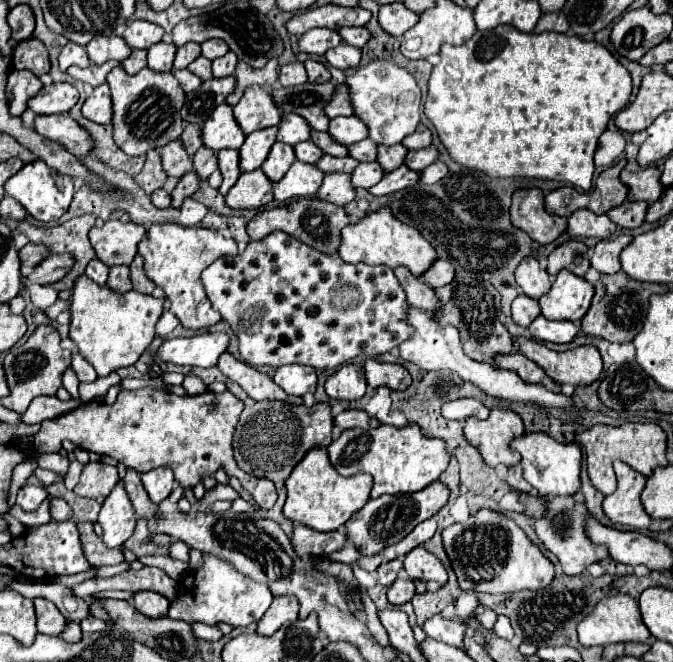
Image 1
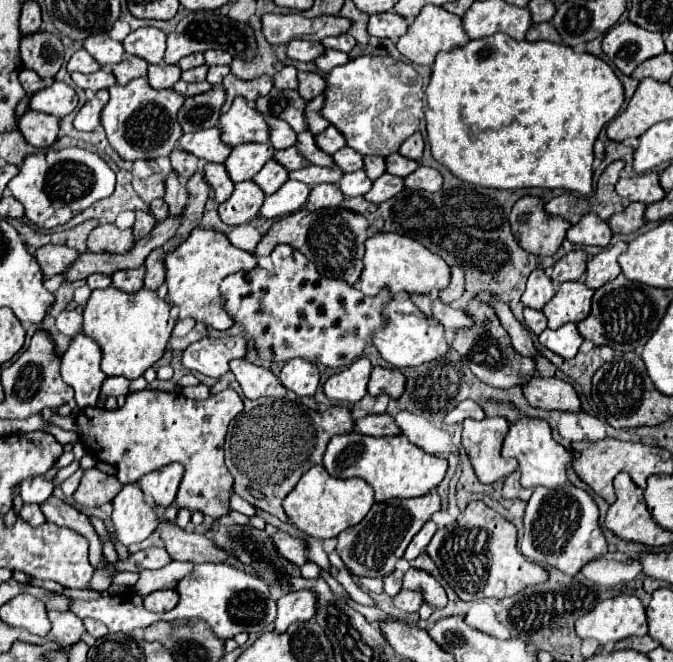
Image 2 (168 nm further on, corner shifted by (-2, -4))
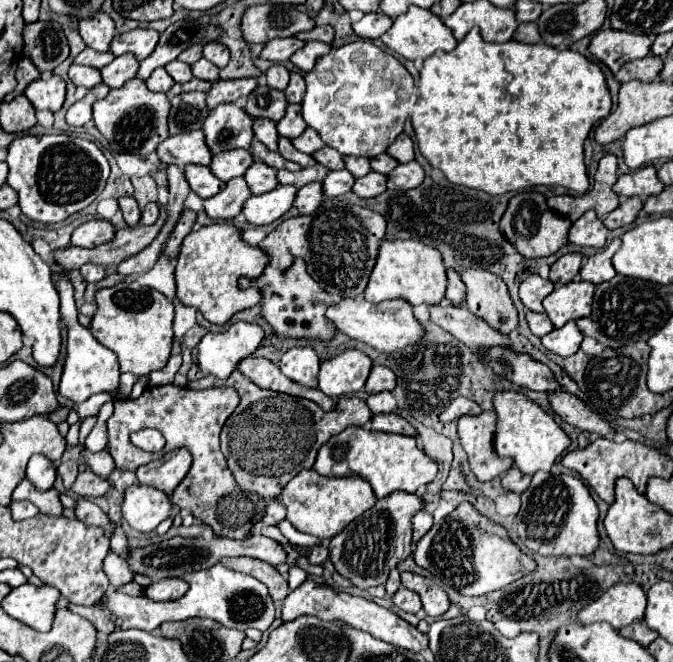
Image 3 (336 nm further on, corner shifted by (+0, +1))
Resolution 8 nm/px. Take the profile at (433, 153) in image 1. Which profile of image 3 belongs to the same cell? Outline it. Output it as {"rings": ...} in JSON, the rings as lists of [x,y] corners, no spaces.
{"rings":[[[380,153],[380,155],[372,157],[372,171],[384,173],[384,175],[388,175],[388,171],[392,171],[392,169],[398,167],[398,165],[400,165],[400,163],[398,163],[394,157],[390,157],[388,153]]]}

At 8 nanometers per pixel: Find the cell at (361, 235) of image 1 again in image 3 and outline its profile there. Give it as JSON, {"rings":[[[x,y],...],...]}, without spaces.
{"rings":[[[384,239],[380,243],[378,259],[364,291],[366,301],[380,303],[386,299],[402,297],[408,299],[412,305],[420,303],[436,305],[442,301],[444,293],[446,293],[446,267],[442,263],[440,251],[412,239],[396,239],[396,241]]]}

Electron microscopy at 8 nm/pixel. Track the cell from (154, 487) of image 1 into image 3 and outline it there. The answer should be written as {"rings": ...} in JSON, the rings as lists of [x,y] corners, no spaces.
{"rings":[[[176,449],[168,455],[164,455],[164,459],[158,459],[158,461],[152,461],[148,465],[138,467],[136,475],[138,475],[138,481],[142,485],[156,487],[156,489],[164,491],[166,495],[170,495],[174,491],[174,487],[188,473],[190,463],[192,463],[190,453],[186,449]]]}

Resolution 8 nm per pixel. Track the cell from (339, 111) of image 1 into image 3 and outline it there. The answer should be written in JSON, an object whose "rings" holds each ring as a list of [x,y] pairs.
{"rings":[[[290,103],[288,105],[288,111],[286,111],[284,119],[278,123],[280,135],[290,137],[290,139],[296,139],[296,135],[300,135],[308,127],[306,121],[302,119],[302,115],[300,115],[300,109],[302,109],[300,103]]]}

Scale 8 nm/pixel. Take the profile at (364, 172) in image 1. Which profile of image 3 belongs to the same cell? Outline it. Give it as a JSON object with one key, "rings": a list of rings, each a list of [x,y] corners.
{"rings":[[[340,169],[340,171],[330,171],[322,183],[324,187],[324,195],[326,197],[338,197],[338,195],[344,195],[352,189],[354,185],[354,177],[348,169]]]}

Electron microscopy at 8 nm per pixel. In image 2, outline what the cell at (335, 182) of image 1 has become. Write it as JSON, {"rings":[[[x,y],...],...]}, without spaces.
{"rings":[[[318,184],[312,188],[306,208],[310,212],[320,210],[320,208],[334,208],[334,206],[342,206],[344,194],[338,190],[336,184]]]}

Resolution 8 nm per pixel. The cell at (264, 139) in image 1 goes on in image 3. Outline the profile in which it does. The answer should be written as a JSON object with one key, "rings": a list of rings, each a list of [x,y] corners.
{"rings":[[[232,149],[232,151],[224,151],[224,153],[214,155],[210,169],[220,181],[226,183],[234,177],[244,175],[246,167],[250,167],[252,163],[254,163],[254,157],[248,149]]]}

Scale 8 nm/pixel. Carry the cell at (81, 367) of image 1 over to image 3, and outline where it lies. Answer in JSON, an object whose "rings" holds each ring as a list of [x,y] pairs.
{"rings":[[[52,263],[52,271],[56,275],[62,275],[60,281],[60,315],[62,315],[62,323],[68,329],[68,341],[66,341],[66,359],[64,359],[64,369],[62,369],[62,377],[60,377],[60,385],[58,385],[58,393],[68,397],[70,401],[74,401],[76,405],[86,401],[90,395],[94,393],[102,393],[102,391],[110,391],[114,393],[118,389],[118,377],[120,371],[116,367],[116,355],[98,343],[98,339],[90,333],[90,329],[82,327],[78,323],[78,311],[74,305],[74,297],[72,297],[72,285],[66,277],[66,273],[60,271],[60,267],[56,267]]]}

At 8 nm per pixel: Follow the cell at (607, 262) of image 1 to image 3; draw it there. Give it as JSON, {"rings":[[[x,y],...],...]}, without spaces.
{"rings":[[[614,239],[612,243],[608,243],[606,247],[602,247],[596,255],[592,255],[580,269],[580,277],[584,281],[590,281],[594,285],[604,283],[608,279],[612,279],[616,275],[614,265],[612,265],[612,255],[620,249],[620,239]]]}

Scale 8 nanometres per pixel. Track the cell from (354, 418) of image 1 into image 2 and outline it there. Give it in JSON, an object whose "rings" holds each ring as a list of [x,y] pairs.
{"rings":[[[370,414],[360,420],[356,420],[356,432],[366,436],[398,436],[402,430],[396,426],[394,418],[388,414]]]}

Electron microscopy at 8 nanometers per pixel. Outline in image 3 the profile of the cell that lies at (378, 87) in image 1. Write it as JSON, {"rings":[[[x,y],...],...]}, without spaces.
{"rings":[[[370,41],[334,49],[310,73],[304,73],[304,79],[308,91],[302,101],[302,117],[308,127],[320,133],[326,145],[342,155],[374,157],[384,153],[404,131],[410,109],[418,101],[418,89],[408,69]]]}

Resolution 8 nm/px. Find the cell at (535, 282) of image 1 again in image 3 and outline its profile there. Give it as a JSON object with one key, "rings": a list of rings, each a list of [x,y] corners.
{"rings":[[[532,273],[528,279],[522,281],[520,285],[520,299],[522,303],[532,309],[532,311],[542,311],[542,299],[554,289],[554,285],[540,275]]]}

